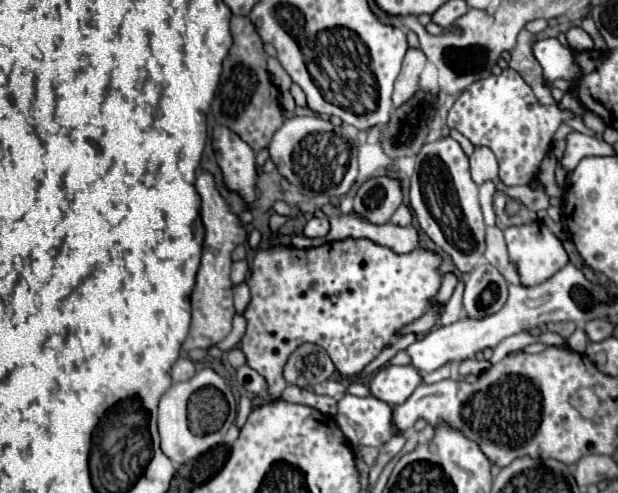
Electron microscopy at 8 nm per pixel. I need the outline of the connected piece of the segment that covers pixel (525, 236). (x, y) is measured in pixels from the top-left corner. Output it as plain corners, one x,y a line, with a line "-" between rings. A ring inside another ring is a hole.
539,221
505,229
505,241
509,247
509,257
519,269
523,285
539,285
539,283
547,281
549,277
553,277
559,269
563,269
563,265
569,263
569,257
563,249
561,241

